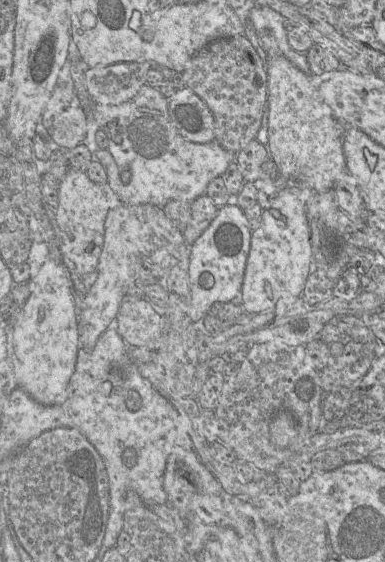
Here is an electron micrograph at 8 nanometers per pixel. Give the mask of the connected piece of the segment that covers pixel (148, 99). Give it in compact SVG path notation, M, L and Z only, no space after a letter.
M145 84L131 99L118 105L95 103L93 115L99 129L108 137L107 149L120 169L130 169L127 191L114 191L128 206L151 204L163 207L168 201L191 203L206 194L208 184L222 176L235 153L223 148L217 141L205 144L183 138L175 129L169 113L168 100L158 89Z

